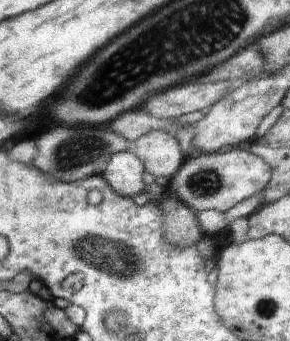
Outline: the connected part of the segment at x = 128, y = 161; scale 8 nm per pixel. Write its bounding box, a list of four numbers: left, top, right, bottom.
[102,150,143,196]

